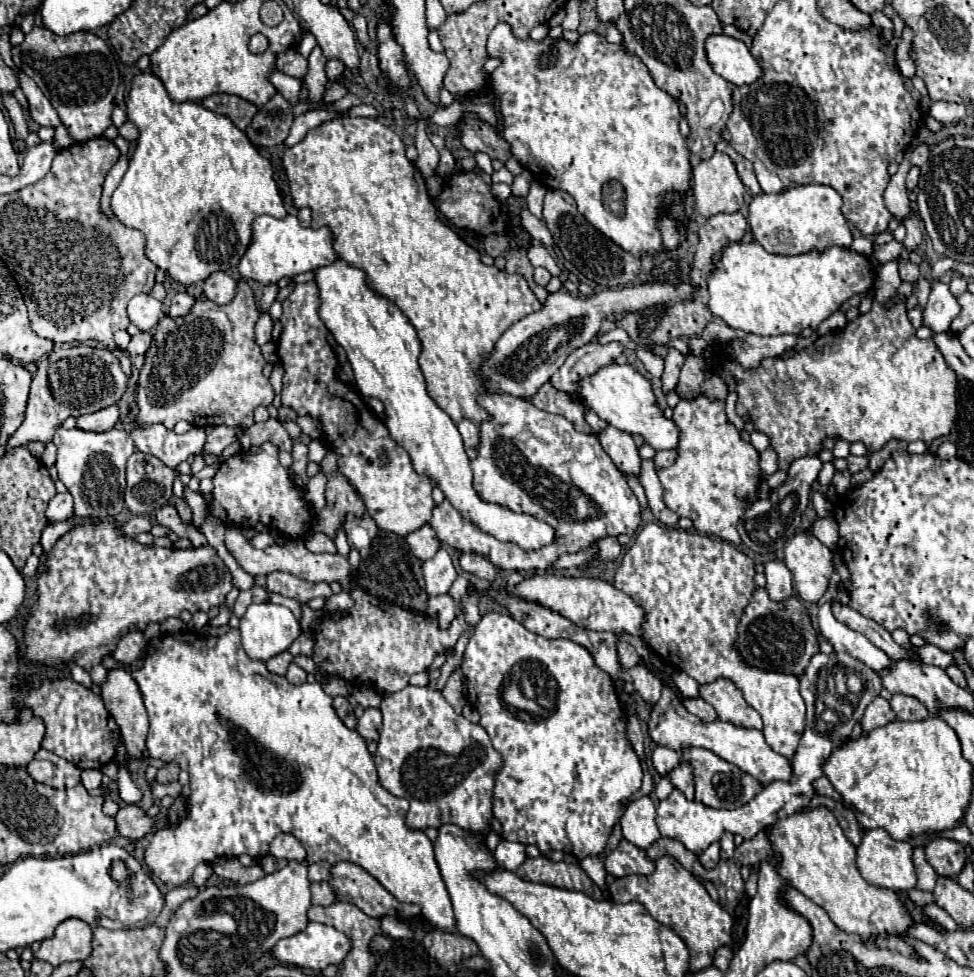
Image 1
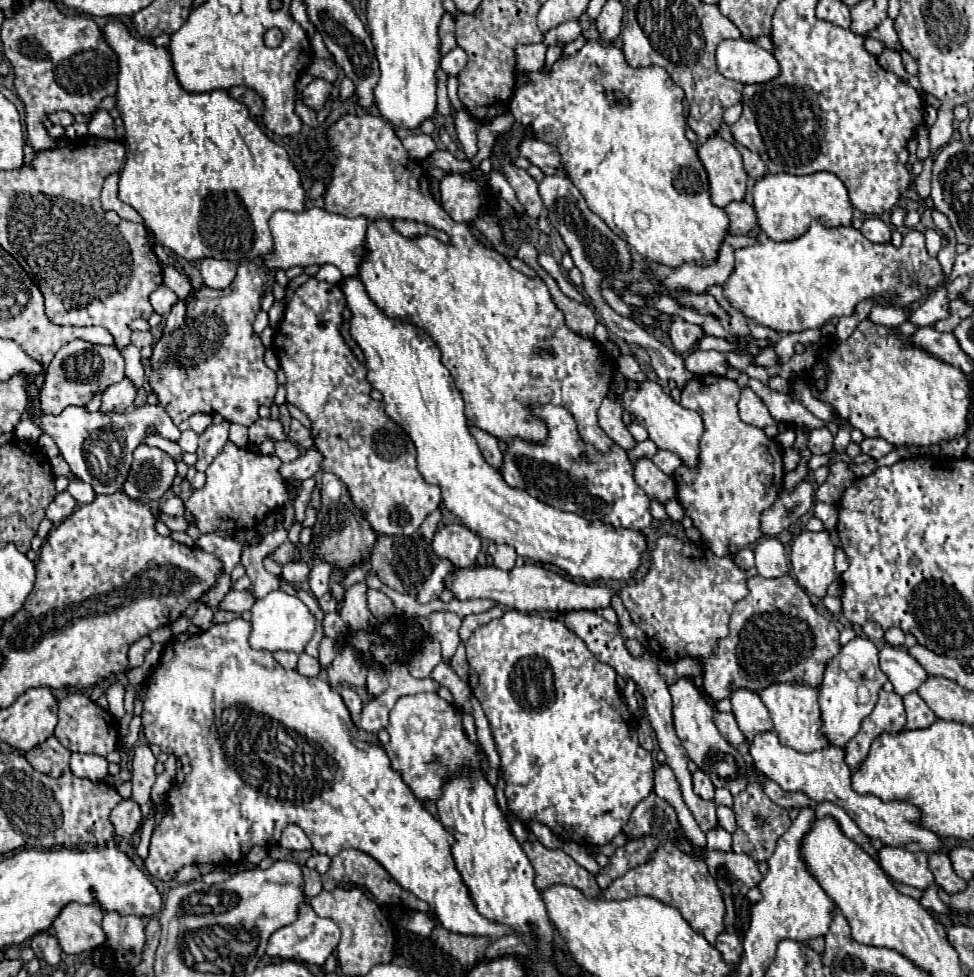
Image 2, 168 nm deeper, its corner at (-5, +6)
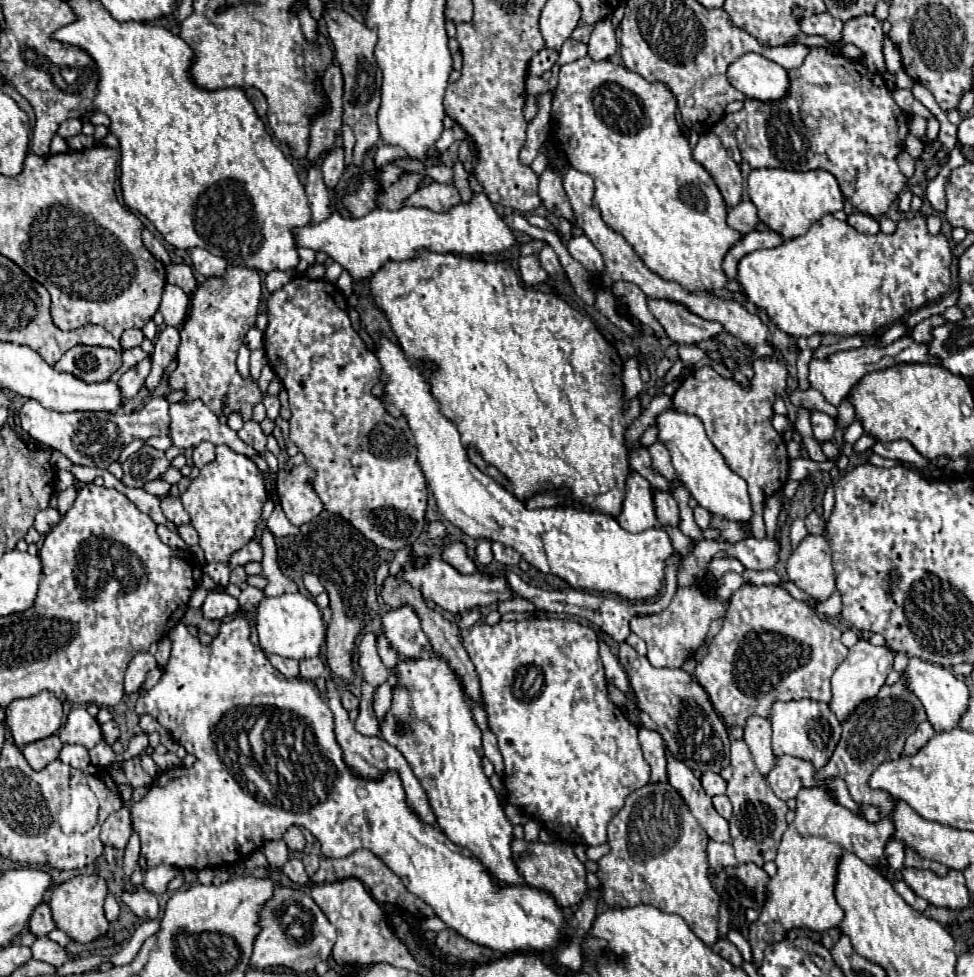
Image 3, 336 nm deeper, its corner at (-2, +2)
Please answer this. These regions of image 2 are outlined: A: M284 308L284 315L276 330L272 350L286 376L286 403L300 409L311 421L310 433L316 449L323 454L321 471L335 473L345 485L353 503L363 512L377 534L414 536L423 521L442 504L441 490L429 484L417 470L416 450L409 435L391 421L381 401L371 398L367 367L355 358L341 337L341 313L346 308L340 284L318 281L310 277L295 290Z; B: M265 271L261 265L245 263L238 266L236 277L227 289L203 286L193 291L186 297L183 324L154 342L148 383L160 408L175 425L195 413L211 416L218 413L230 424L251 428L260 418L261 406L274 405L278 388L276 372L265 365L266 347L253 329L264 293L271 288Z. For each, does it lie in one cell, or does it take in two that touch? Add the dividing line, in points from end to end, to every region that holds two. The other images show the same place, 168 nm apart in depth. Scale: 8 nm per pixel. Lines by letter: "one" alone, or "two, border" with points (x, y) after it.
A: one
B: one

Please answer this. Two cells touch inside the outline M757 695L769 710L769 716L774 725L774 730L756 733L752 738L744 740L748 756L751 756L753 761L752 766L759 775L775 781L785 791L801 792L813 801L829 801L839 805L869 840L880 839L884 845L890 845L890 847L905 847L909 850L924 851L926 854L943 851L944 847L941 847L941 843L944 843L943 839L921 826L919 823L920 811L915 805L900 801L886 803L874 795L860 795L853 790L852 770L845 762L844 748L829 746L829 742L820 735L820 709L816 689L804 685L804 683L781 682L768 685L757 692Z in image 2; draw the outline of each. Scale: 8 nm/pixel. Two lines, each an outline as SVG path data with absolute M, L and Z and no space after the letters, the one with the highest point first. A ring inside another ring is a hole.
M781 682L768 685L757 692L757 695L769 710L781 745L800 753L811 753L829 746L829 742L820 735L820 709L816 689L804 683Z
M774 730L745 738L744 744L748 756L752 758L752 766L759 775L775 781L785 791L801 792L813 801L829 801L839 805L869 840L880 839L884 845L890 847L905 847L909 850L924 851L926 854L943 851L943 839L921 826L920 811L915 805L900 801L886 803L874 795L860 795L853 790L852 770L845 762L844 748L827 746L811 753L800 753L781 745Z

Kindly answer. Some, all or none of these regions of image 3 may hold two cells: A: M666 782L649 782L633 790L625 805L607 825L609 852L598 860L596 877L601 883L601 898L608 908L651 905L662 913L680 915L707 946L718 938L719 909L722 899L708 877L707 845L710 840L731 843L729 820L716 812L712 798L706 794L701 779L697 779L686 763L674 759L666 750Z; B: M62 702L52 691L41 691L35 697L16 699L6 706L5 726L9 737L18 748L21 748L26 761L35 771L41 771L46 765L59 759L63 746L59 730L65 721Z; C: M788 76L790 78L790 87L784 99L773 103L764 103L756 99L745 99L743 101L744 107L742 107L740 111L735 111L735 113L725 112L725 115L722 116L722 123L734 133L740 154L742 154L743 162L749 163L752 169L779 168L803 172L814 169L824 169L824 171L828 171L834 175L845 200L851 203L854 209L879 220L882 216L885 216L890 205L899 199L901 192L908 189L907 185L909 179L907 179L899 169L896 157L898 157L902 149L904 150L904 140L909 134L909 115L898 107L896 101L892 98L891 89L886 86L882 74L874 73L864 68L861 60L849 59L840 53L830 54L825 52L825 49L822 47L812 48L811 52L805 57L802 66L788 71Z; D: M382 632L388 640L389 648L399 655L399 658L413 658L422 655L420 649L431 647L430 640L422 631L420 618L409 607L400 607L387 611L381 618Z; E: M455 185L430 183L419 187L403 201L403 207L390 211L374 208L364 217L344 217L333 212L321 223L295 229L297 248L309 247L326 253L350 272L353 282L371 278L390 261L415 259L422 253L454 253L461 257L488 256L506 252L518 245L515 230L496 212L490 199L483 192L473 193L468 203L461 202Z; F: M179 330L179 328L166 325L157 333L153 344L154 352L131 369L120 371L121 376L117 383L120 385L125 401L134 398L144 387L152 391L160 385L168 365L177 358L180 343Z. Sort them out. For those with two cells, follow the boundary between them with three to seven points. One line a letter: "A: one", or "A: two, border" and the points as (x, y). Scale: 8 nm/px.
A: two, border (667, 780), (686, 802), (697, 824), (711, 839)
B: two, border (58, 734), (50, 734), (39, 738), (25, 744), (21, 748)
C: one
D: one
E: two, border (460, 202), (441, 211), (436, 211), (426, 206), (403, 206)
F: two, border (148, 355), (150, 358), (150, 369), (143, 380), (144, 386)

